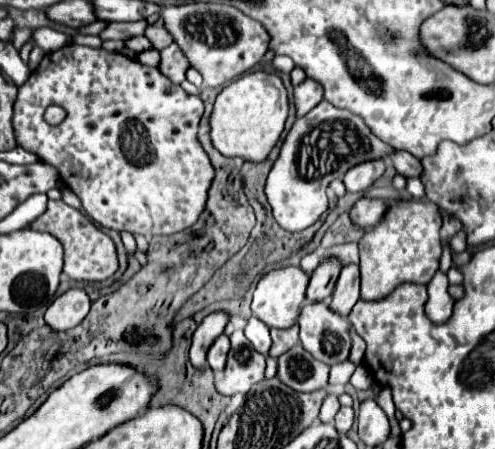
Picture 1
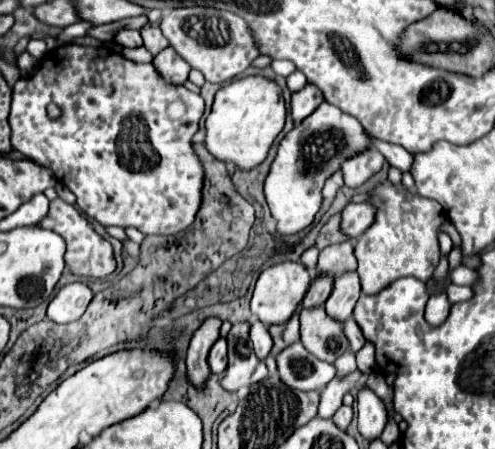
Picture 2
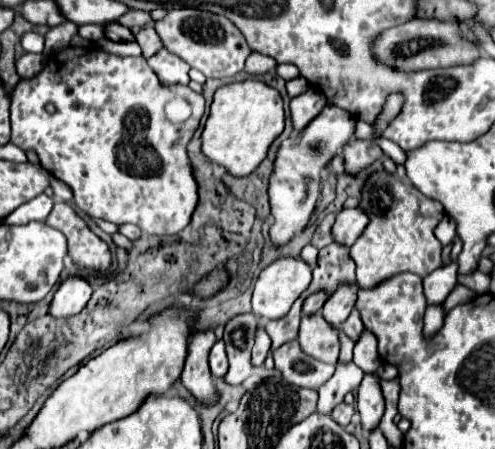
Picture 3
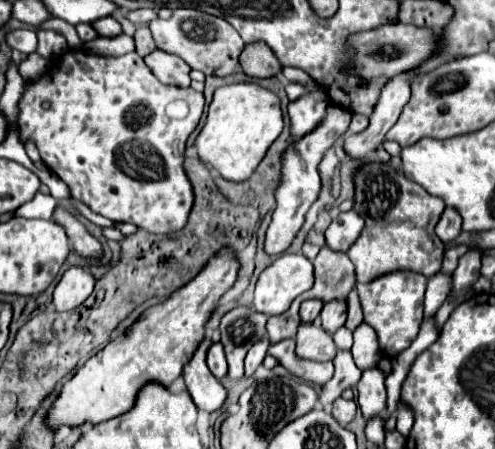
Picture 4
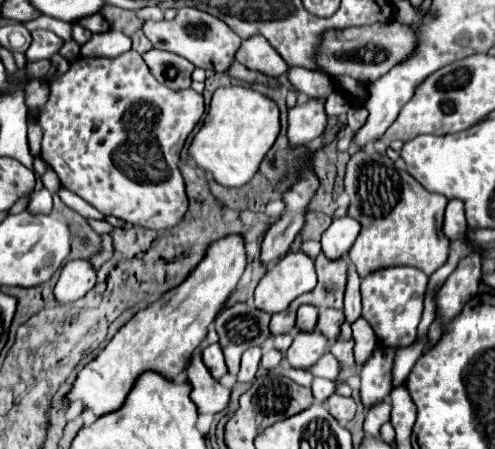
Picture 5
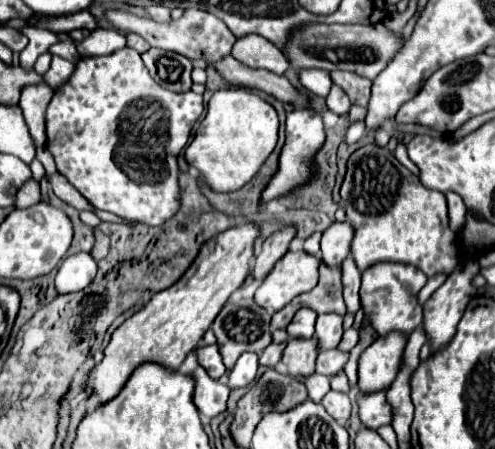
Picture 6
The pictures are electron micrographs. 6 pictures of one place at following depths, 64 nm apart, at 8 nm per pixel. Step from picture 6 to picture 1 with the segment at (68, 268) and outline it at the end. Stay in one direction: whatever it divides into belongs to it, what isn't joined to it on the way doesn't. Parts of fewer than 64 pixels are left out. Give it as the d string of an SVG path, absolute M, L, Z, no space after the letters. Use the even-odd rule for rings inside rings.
M72 288L58 296L46 310L44 320L56 332L66 332L76 328L90 310L90 298L84 290Z

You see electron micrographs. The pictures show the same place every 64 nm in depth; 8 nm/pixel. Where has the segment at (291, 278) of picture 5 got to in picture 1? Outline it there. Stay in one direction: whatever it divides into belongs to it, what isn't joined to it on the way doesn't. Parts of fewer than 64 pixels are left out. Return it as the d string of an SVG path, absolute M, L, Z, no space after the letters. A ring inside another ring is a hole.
M296 266L288 268L278 268L268 272L256 286L254 290L254 300L252 300L252 314L260 318L266 326L270 328L290 328L296 324L296 318L300 314L300 306L306 296L306 286L308 286L310 276L302 272Z

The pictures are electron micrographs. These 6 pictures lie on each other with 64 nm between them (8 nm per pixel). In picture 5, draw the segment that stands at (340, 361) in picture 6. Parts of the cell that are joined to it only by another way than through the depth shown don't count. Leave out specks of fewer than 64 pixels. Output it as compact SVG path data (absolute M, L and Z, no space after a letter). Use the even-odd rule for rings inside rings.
M328 352L326 356L322 356L316 364L312 364L310 368L306 368L306 372L310 372L312 376L318 378L328 378L328 380L336 380L336 372L338 372L338 364L334 360L334 356Z

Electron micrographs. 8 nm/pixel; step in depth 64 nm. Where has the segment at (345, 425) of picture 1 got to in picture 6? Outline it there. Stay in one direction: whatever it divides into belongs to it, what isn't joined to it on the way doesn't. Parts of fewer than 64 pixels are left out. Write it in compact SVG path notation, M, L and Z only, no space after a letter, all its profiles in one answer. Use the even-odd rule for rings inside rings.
M328 392L322 400L322 406L328 410L328 414L338 422L338 424L346 424L346 420L350 418L350 412L352 412L352 402L348 398L348 394L342 394L342 392Z

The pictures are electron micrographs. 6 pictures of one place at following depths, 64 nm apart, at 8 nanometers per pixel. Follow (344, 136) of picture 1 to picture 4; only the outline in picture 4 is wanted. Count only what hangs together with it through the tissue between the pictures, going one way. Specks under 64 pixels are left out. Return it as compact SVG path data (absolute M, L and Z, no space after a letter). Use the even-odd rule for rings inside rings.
M328 106L324 120L312 132L298 138L294 144L290 144L282 152L282 176L280 176L280 184L274 192L276 210L272 214L272 222L266 230L266 244L264 244L268 254L276 256L276 254L282 254L284 250L288 250L294 236L302 228L306 212L310 210L310 206L314 204L314 200L318 198L318 192L320 192L318 164L322 162L326 150L330 150L332 144L348 130L348 124L350 124L350 112L348 110L344 110L340 106Z

